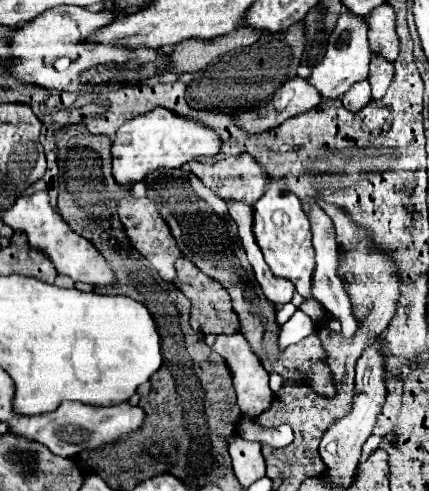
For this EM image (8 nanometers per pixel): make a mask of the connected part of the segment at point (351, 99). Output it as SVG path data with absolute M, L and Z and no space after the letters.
M362 80L358 84L354 84L344 96L342 96L342 104L344 108L350 108L350 112L358 112L360 108L364 108L370 102L370 84L368 80Z

